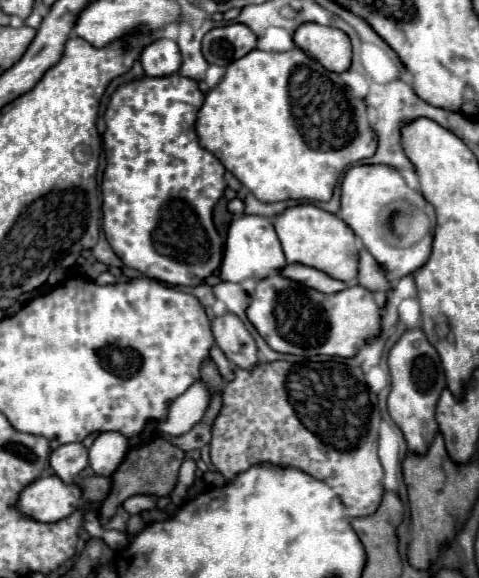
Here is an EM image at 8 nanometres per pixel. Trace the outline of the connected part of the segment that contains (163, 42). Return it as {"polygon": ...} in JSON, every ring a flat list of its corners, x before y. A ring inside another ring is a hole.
{"polygon":[[159,38,153,42,153,46,147,46,141,54,141,66,145,70,145,76,149,78,161,78,177,74,181,68,181,52,177,42]]}

